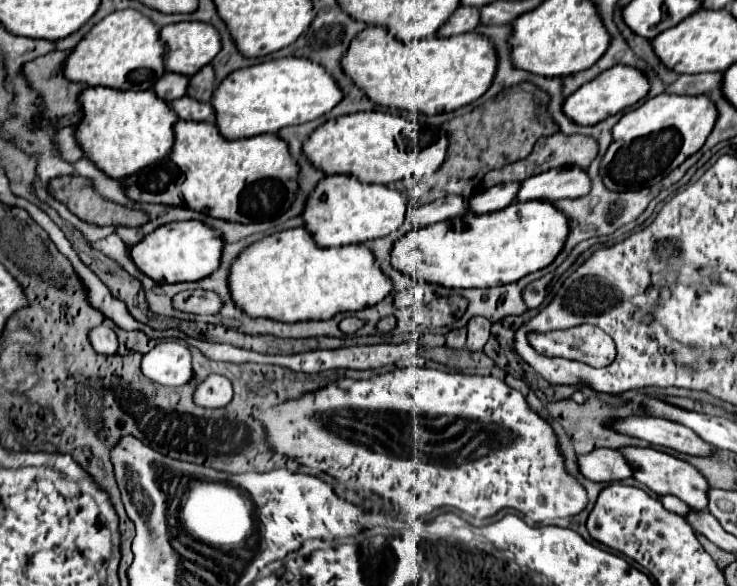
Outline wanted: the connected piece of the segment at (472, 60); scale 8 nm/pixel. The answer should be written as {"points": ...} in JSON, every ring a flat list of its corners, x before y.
{"points":[[367,27,349,43,349,51,345,51,345,59,341,59,343,71,351,77,353,85,359,87,373,103,395,107,403,111,415,111,425,115,437,115,455,111,475,99,479,99,491,85,497,69,495,49,493,45,479,33,463,33,455,37,431,37,431,39,415,39,411,43,403,43,393,39,383,27]]}

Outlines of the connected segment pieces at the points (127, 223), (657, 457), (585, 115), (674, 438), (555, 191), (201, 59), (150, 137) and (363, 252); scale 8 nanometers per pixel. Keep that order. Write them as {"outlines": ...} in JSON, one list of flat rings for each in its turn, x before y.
{"outlines":[[[65,175,65,177,55,177,49,181,49,193,67,205,67,209,77,215,81,221,105,227,105,225,115,225,115,227,141,227,143,223,149,221,149,217,143,211,127,209,117,203,109,203,107,199,99,197,91,181,81,177,81,175]],[[625,447,625,449,619,449,619,451,633,465,633,477,641,485,651,489,653,493,657,493,657,495,671,493,671,495,679,497,681,501,685,501,695,511,705,511,707,509,707,501,709,501,707,491,711,487,709,487,707,479,691,463,687,463,683,459,677,459,677,457,671,457,671,455,667,455,663,451,657,451,653,447,645,447,645,449,641,449,641,447]],[[617,65,617,67,611,67,611,69,603,71,593,81,581,85,573,95,569,95,563,101,561,107,573,123,577,123,577,125,595,125,595,123,607,119,609,115,615,115,617,111,637,103,641,97,647,95,647,91,649,91,649,81,641,71,637,71,633,67]],[[627,417,623,421,611,423,611,427,623,435,645,439,651,445,657,447,669,447,685,455,693,457,707,457,717,453,717,447,703,441,693,433,689,427,683,427,681,423,673,423,669,419,659,417]],[[561,167,533,175,533,179,521,181,517,191,517,201,557,201,575,199,587,195,591,181,587,173,579,167]],[[201,21,161,27,161,43,165,43,165,69,187,77,221,51,219,33,213,25]],[[87,87,83,93,81,93,81,111,85,111,85,115,81,117,81,123,75,125,75,139,83,151,83,155,87,159,91,159,105,175,109,175,111,179,121,179,121,177,127,177,127,175,133,175,137,173,139,169,155,163,155,161,161,161,165,155,169,155,171,147,173,147,173,123,177,121,177,115,175,111,169,107,167,101,159,99,157,95,153,95,153,91,119,91,119,89,109,89,109,87]],[[305,227,285,229,251,243,249,247,245,247,241,255,237,255,229,271,229,293,233,303,249,317,255,317,255,319,269,317,281,323,283,321,297,323,297,321,309,321,309,319,325,321,343,311,359,311,385,299,385,295,389,295,391,289,393,285,389,277,385,277,379,271,375,257,369,249,365,249,363,245,343,245,343,247,321,249,313,243]]]}

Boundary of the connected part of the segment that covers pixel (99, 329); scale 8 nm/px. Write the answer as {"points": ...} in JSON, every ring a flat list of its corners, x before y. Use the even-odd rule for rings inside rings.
{"points":[[105,325,93,327,93,331,89,331,89,341,93,343,93,349,101,355,113,355,117,351,117,337]]}

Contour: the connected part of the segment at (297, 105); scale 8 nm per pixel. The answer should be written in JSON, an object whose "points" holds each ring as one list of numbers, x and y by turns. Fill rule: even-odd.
{"points":[[285,57,229,73,217,85,211,107,221,137,241,139,261,133,277,133,283,127,313,121,331,111,341,99,343,91,319,63]]}

